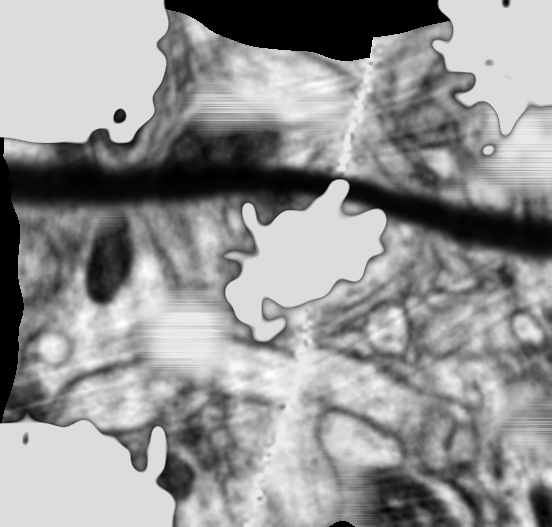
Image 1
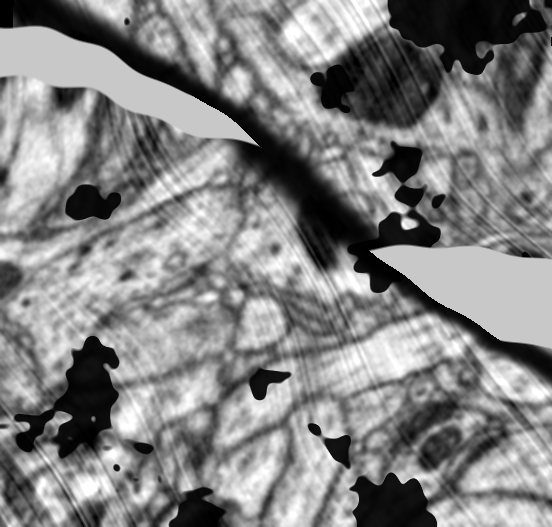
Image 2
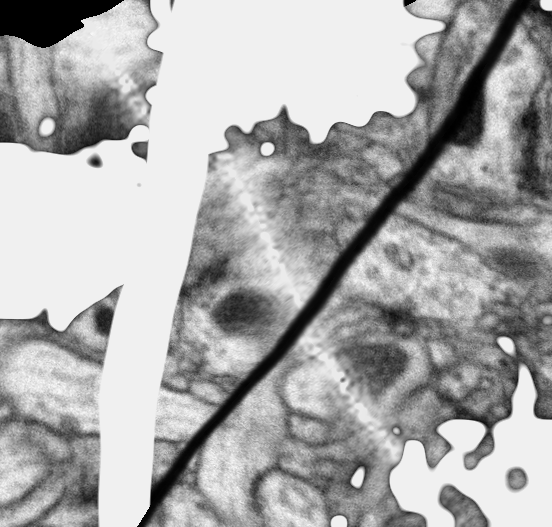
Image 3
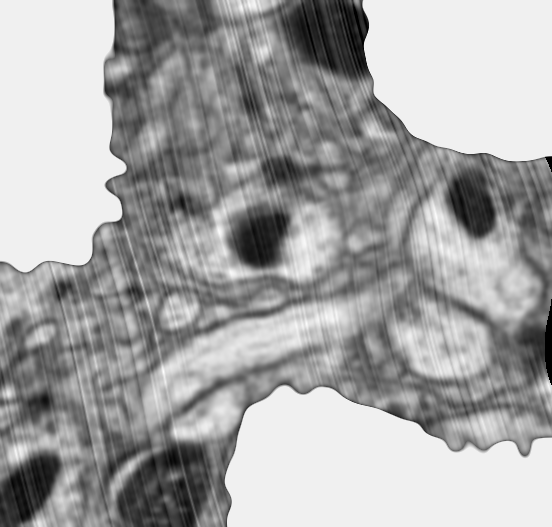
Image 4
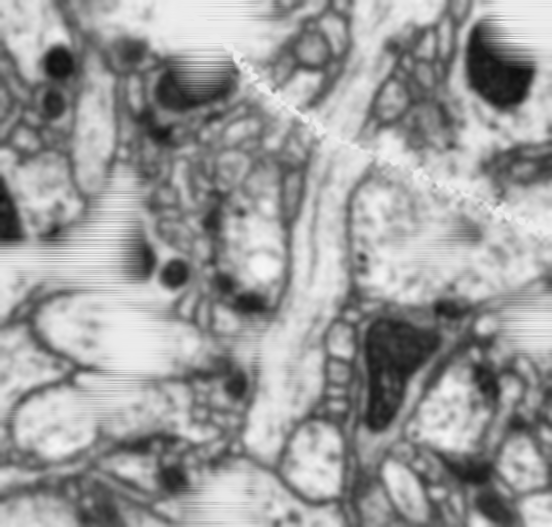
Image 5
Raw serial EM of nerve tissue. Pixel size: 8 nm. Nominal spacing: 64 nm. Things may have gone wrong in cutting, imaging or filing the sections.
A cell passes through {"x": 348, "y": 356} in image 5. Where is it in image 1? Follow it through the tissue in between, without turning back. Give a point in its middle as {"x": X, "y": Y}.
{"x": 388, "y": 326}

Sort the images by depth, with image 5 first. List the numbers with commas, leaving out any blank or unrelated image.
5, 3, 2, 1, 4

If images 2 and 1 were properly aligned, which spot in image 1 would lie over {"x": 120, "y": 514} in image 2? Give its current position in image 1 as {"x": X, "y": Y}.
{"x": 517, "y": 506}

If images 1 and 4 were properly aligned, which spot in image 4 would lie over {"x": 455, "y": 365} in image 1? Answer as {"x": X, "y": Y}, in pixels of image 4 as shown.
{"x": 115, "y": 353}

